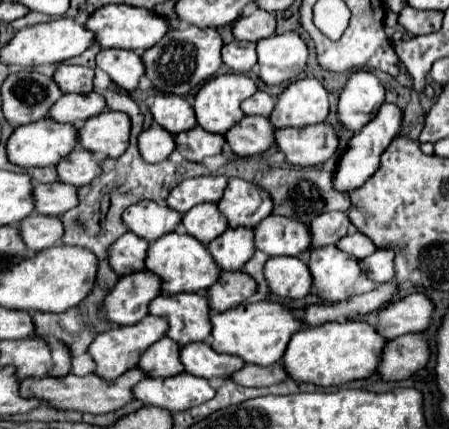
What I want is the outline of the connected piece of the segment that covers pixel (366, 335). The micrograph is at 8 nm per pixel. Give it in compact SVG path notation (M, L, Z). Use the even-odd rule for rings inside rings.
M362 321L326 323L322 327L304 327L296 331L284 351L282 365L290 379L298 383L314 383L320 387L344 385L354 379L370 377L382 357L382 339L374 335L374 327Z

